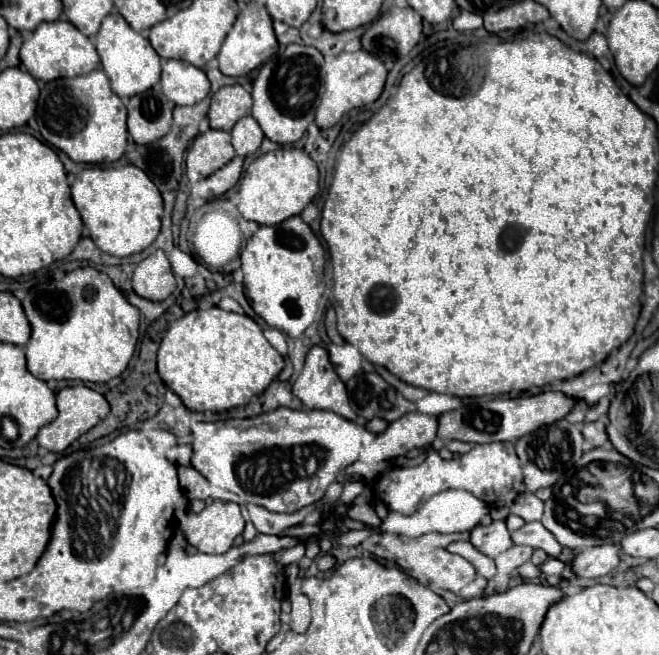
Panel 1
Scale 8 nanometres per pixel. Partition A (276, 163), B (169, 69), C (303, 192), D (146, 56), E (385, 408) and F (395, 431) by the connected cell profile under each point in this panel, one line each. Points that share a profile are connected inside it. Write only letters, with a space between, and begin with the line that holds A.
A C
B
D
E
F

